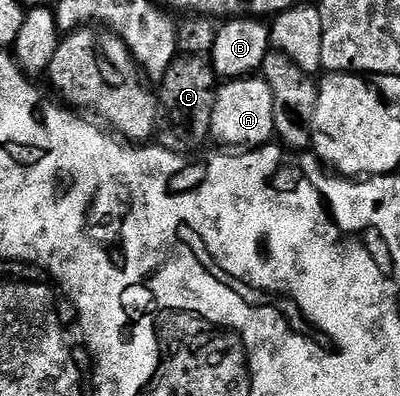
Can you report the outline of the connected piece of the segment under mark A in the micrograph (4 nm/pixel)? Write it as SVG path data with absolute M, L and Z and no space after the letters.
M250 76L226 81L218 85L216 96L209 129L214 143L222 142L225 148L260 148L274 141L275 100L264 78Z

